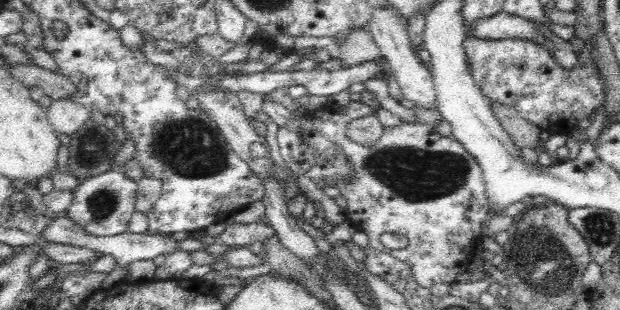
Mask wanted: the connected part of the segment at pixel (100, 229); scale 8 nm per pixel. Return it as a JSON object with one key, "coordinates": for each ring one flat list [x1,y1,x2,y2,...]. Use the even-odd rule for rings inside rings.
{"coordinates":[[109,170,85,180,74,193,73,203,68,207,71,220,91,235,114,236,129,231,129,223,135,213,138,183,128,179,120,170]]}

